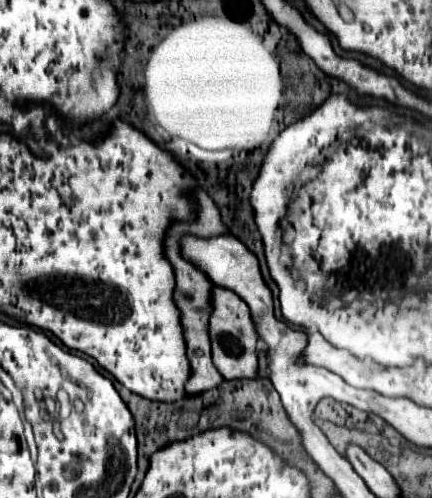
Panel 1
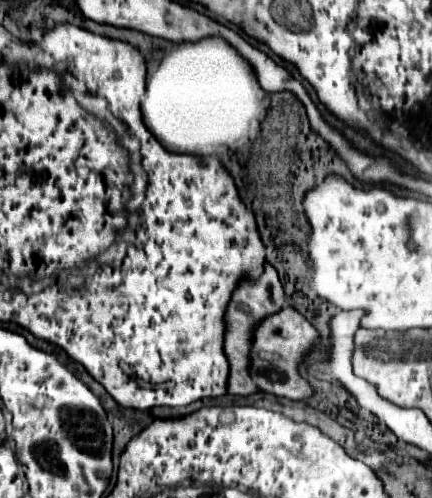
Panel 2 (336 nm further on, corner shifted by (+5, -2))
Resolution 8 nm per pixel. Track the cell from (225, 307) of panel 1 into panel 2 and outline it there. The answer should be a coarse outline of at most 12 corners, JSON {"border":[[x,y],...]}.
{"border":[[291,306],[253,330],[249,376],[259,390],[303,400],[297,374],[317,330]]}

